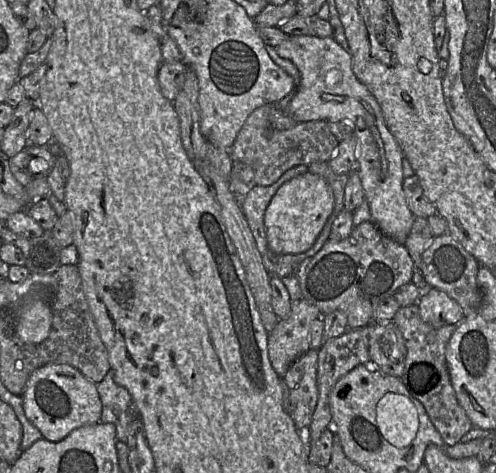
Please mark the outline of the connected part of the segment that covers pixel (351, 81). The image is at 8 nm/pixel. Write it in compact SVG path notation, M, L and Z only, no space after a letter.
M291 35L275 47L282 58L289 59L300 72L300 86L287 101L285 111L297 122L315 120L348 121L354 127L353 136L356 139L354 170L359 174L372 216L372 222L387 236L404 245L413 222L414 216L409 210L403 186L402 160L403 151L390 132L381 108L369 89L361 83L352 69L352 57L342 48L334 37L320 38L316 35Z

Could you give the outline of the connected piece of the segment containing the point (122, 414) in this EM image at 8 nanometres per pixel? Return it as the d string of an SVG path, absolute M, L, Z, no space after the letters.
M111 369L96 387L102 403L100 422L113 423L116 428L116 439L127 443L128 425L137 416L137 409L130 393L114 381Z

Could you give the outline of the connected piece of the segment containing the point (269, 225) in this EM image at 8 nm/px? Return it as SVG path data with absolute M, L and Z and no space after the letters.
M310 172L285 182L272 197L264 214L266 239L276 254L299 254L317 239L334 208L334 195L325 179Z

